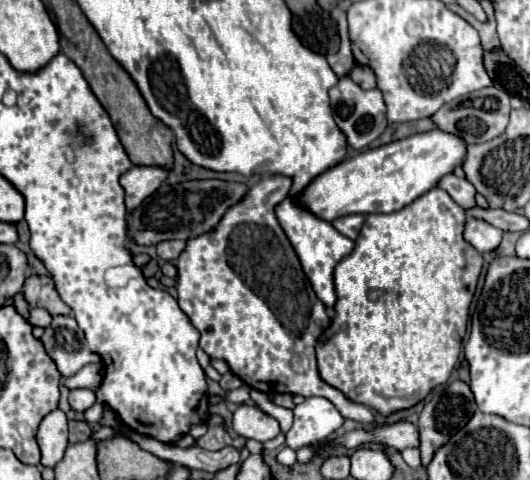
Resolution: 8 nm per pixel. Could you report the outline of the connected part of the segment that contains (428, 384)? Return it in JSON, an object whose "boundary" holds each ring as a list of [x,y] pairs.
{"boundary":[[[436,187],[428,193],[424,193],[422,197],[418,197],[414,203],[410,203],[408,207],[394,211],[394,213],[374,213],[374,215],[366,215],[366,221],[360,229],[360,235],[356,239],[356,247],[354,251],[344,257],[334,271],[334,283],[336,283],[336,315],[332,319],[332,325],[324,331],[318,347],[316,347],[316,355],[318,355],[318,371],[322,375],[322,379],[326,383],[330,383],[332,387],[340,389],[348,399],[362,403],[366,407],[372,407],[376,411],[380,411],[382,415],[390,415],[398,409],[408,409],[412,405],[416,405],[418,401],[422,401],[430,389],[434,389],[440,383],[446,383],[462,349],[462,339],[466,335],[466,325],[468,325],[468,309],[476,291],[476,283],[478,283],[478,275],[482,271],[482,255],[472,249],[472,245],[468,245],[468,241],[464,241],[462,233],[464,233],[464,225],[466,225],[466,213],[460,205],[456,205],[452,201],[452,197]]]}

